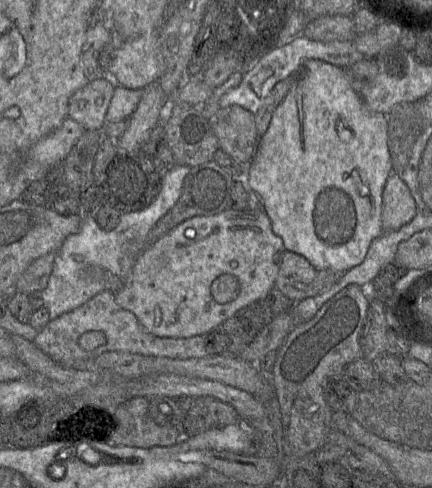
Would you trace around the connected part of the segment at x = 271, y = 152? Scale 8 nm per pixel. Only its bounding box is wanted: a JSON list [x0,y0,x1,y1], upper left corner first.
[247,59,393,272]

